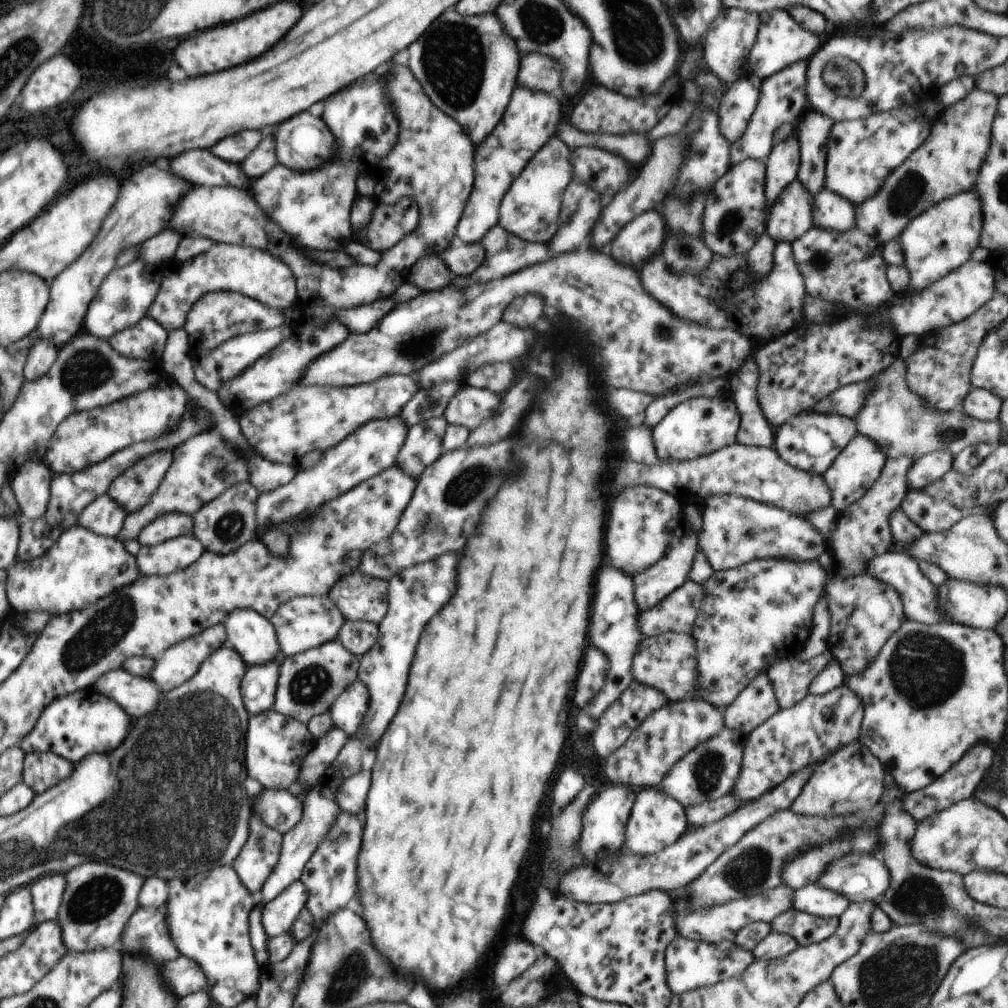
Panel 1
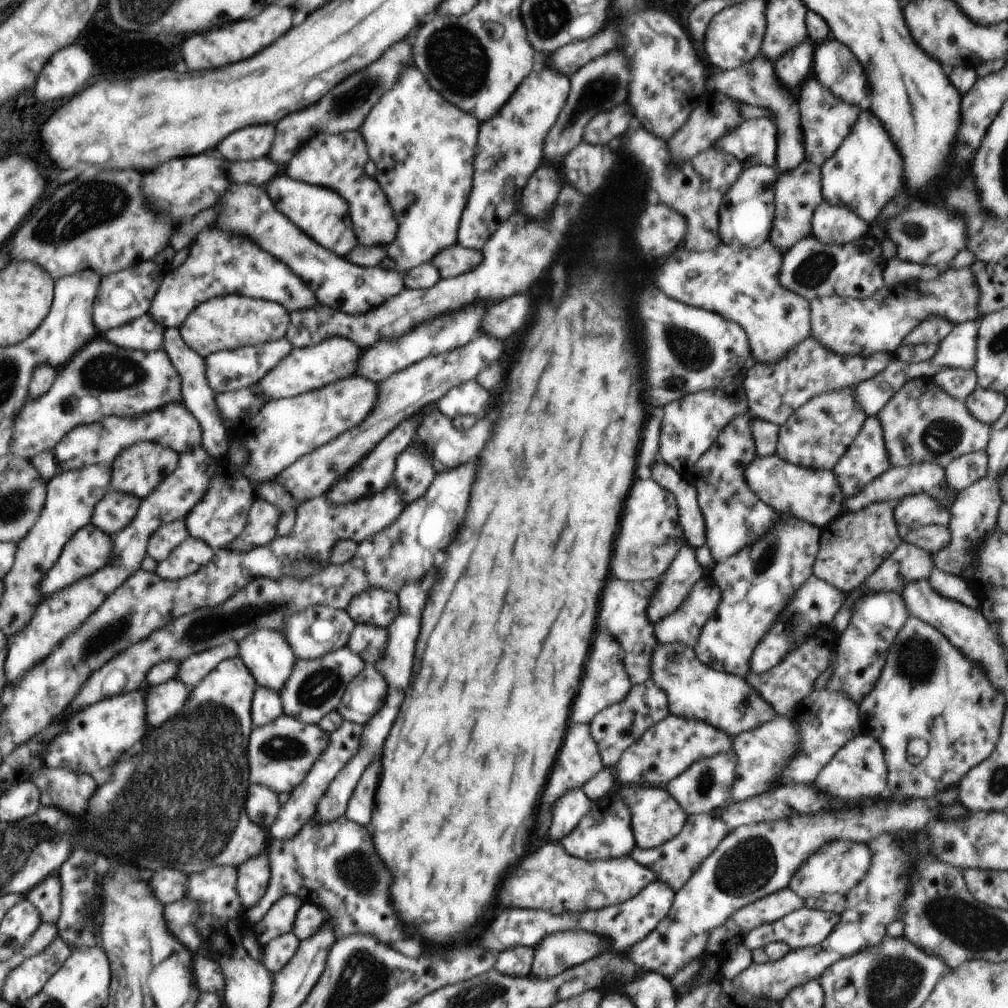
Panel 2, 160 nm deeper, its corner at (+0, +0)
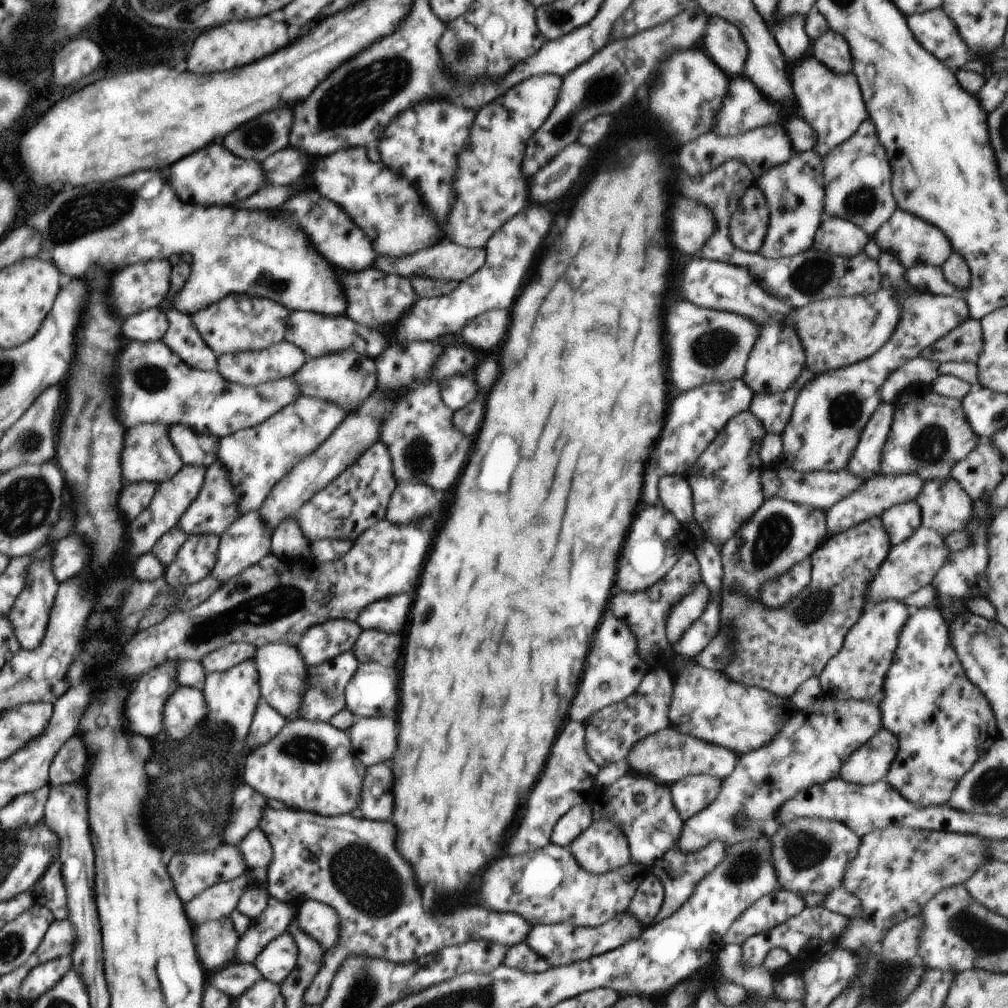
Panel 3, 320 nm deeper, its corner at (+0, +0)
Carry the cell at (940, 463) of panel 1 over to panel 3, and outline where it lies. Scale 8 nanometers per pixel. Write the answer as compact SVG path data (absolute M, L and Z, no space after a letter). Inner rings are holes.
M910 473L909 475L880 474L874 478L867 479L852 494L840 500L825 512L828 536L851 529L865 520L879 517L885 510L897 504L915 501L925 482L915 473Z

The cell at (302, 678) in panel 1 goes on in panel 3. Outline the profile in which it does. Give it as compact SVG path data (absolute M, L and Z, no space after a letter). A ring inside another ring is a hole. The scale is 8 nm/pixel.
M346 651L331 661L316 666L307 666L307 688L301 703L300 718L328 723L338 711L344 709L345 688L358 670L359 664L356 655L352 651Z

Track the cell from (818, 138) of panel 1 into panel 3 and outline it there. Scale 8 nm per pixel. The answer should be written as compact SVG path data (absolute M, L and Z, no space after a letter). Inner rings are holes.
M812 56L800 60L794 66L792 88L794 88L796 100L798 100L800 116L808 124L812 124L812 128L816 130L817 143L814 150L822 157L830 152L832 147L848 140L848 137L852 136L858 130L858 126L868 118L856 76L852 72L848 72L844 76L834 74L832 70L828 70L822 62L818 62Z

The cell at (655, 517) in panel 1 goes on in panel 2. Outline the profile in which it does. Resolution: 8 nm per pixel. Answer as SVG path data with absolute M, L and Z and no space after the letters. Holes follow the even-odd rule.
M636 480L626 500L620 532L614 544L612 576L628 582L645 582L668 570L670 562L687 543L679 522L676 500L652 480Z

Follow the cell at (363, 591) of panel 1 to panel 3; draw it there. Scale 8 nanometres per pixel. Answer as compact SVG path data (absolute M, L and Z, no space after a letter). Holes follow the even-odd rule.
M398 594L394 598L384 598L361 610L357 618L358 624L363 630L374 628L374 630L398 634L408 620L410 604L412 604L412 600L406 594Z

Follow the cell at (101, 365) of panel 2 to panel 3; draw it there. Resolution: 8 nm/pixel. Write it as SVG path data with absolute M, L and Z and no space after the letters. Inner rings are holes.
M163 340L148 342L148 344L130 342L124 348L124 352L118 356L116 388L118 388L118 416L128 428L136 424L146 424L146 422L160 422L160 424L168 424L168 427L173 424L186 424L200 433L214 434L219 440L242 428L247 429L259 425L302 396L301 386L297 385L297 380L293 376L260 383L256 386L244 386L224 380L217 370L204 371L189 367L166 346Z

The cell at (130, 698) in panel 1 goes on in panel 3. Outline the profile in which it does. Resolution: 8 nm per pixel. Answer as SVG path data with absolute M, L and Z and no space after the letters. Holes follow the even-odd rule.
M178 688L164 706L164 732L174 740L182 740L207 714L207 704L201 688Z

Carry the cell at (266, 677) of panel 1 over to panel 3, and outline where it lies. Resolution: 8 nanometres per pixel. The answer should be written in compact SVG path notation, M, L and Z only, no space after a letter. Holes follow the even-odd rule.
M261 698L247 734L246 752L272 740L286 723L287 720L279 715L264 698Z

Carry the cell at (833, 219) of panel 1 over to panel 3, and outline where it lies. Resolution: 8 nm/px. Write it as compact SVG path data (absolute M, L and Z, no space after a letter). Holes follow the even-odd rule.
M824 216L816 231L812 248L839 257L855 257L864 252L871 236L846 219Z

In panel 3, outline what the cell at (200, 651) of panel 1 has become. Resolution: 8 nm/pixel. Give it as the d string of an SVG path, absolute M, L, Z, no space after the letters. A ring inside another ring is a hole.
M247 642L232 643L212 651L201 663L206 674L224 672L245 660L253 660L256 649Z

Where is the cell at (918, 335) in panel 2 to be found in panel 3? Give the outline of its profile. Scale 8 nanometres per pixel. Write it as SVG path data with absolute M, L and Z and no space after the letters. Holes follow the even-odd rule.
M882 251L877 263L881 274L880 288L891 287L893 292L896 293L895 296L899 299L899 305L901 306L899 321L892 336L871 357L866 357L863 361L836 370L817 374L815 379L812 379L803 389L799 390L790 420L781 434L782 452L773 467L791 468L801 473L810 471L838 472L846 469L866 423L881 403L881 386L886 382L889 374L898 370L910 359L920 357L924 349L934 346L938 338L944 338L970 316L970 308L962 296L955 293L952 293L952 296L935 295L915 289L907 281L905 277L906 270L903 269L901 262L892 253Z

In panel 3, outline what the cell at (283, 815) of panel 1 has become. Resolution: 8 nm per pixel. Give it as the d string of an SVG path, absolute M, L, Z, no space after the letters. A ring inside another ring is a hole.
M246 784L238 786L232 798L232 820L223 828L223 842L238 845L251 830L259 826L266 804L267 798L257 790Z

